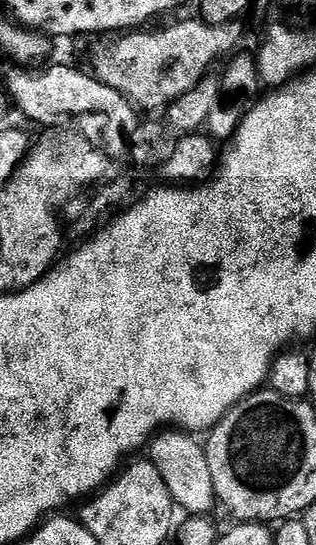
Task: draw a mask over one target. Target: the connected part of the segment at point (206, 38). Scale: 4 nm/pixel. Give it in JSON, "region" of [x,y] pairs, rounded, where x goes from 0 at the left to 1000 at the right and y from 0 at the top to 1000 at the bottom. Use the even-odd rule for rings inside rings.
{"region":[[[639,37],[614,39],[554,40],[519,55],[402,59],[367,68],[377,70],[367,77],[351,77],[304,95],[294,123],[301,145],[377,169],[443,204],[513,204],[658,141],[671,134],[668,119],[677,114],[703,116],[759,90],[756,75],[769,70],[769,55],[753,39],[709,48],[668,48]]]}

